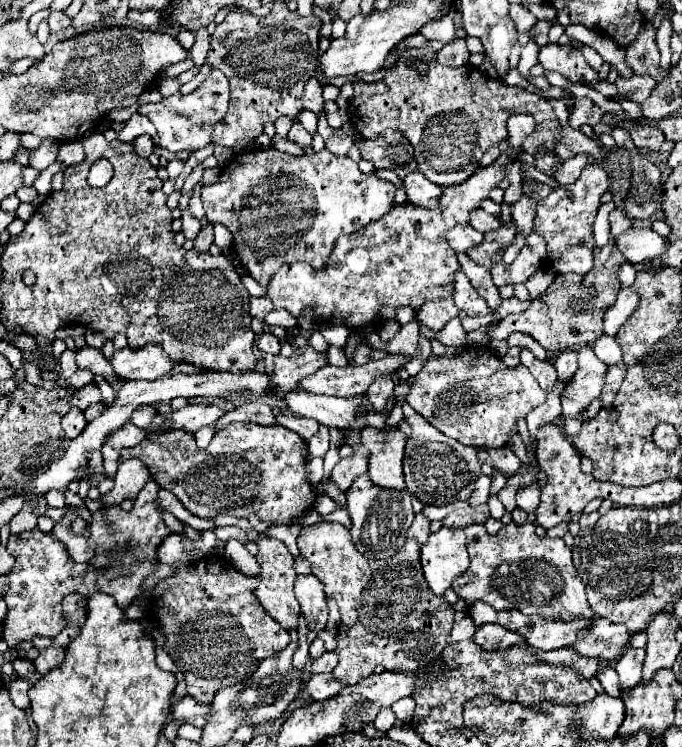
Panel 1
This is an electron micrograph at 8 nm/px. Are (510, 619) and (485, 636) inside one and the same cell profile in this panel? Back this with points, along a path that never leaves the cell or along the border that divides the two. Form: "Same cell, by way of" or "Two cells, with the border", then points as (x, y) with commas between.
Two cells, with the border (477, 628), (488, 623), (496, 624), (504, 629), (508, 629), (508, 631), (518, 633), (519, 636), (523, 637), (523, 642)

